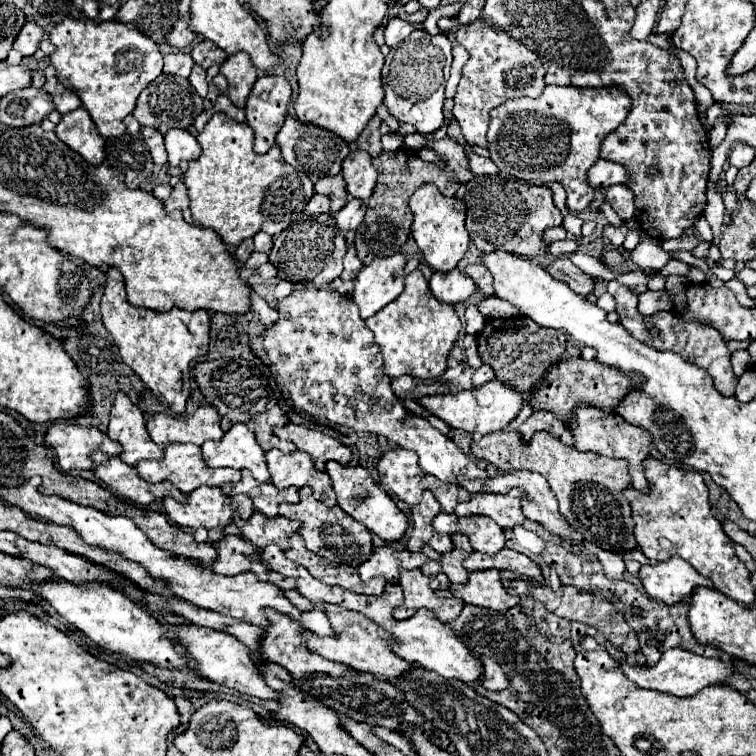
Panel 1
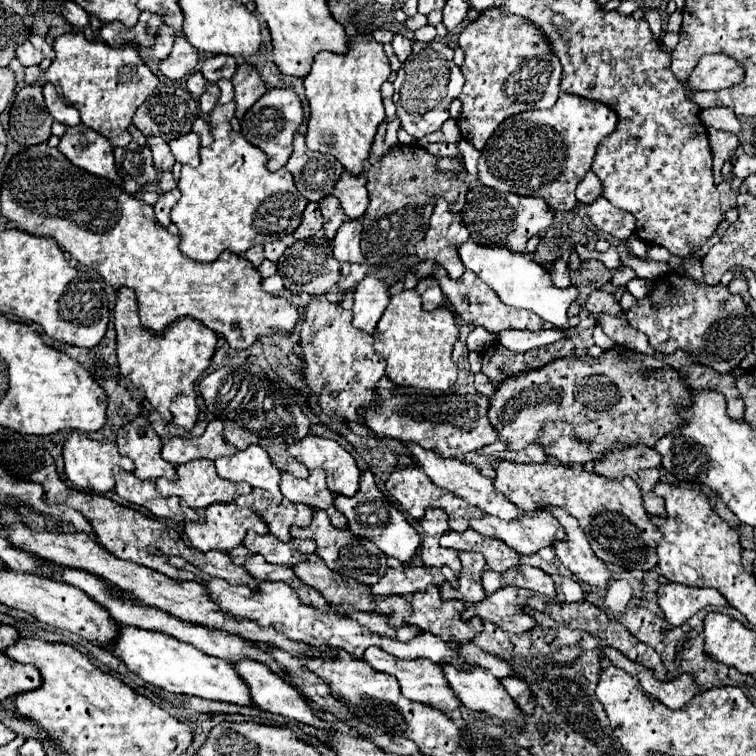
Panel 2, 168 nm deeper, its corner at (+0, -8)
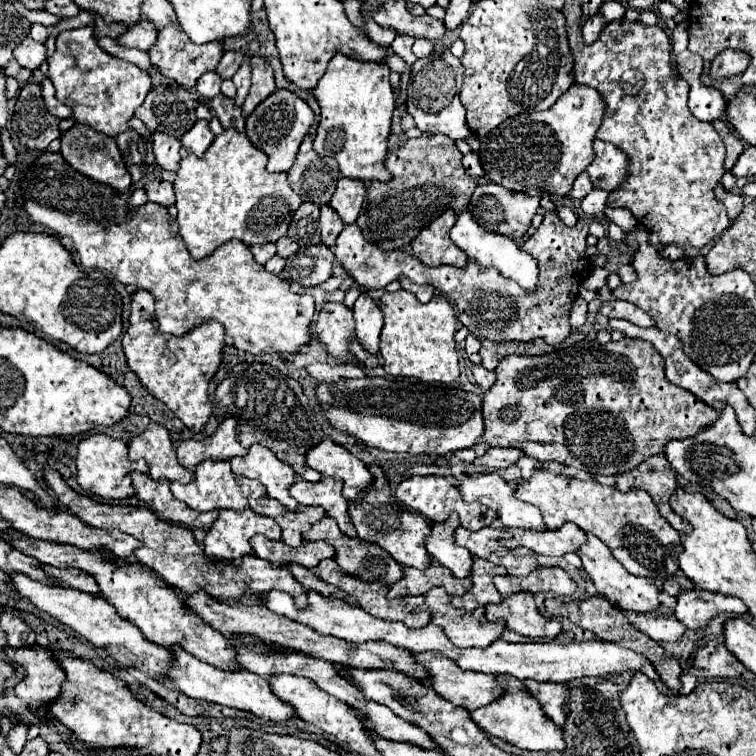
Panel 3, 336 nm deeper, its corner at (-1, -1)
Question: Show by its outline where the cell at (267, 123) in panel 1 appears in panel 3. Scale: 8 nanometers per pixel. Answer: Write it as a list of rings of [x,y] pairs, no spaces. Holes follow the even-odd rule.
[[[276,89],[246,117],[246,135],[258,149],[262,149],[270,157],[268,171],[288,171],[312,123],[314,111],[308,107],[304,99],[300,99],[296,93],[288,89]]]

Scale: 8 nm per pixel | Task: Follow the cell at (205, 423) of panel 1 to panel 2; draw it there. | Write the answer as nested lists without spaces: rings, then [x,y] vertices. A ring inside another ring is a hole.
[[[213,420],[209,422],[205,434],[201,438],[169,438],[163,446],[163,458],[177,464],[187,464],[197,458],[209,458],[217,460],[223,456],[235,454],[237,448],[227,444],[223,438],[223,422]]]

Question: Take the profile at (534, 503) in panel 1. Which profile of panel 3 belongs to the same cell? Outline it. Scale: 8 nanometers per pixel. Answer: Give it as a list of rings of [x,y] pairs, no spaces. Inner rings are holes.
[[[586,533],[586,537],[588,537],[586,543],[578,549],[578,557],[582,559],[582,569],[588,573],[588,577],[596,585],[598,593],[610,601],[616,601],[620,605],[620,609],[628,609],[628,611],[636,611],[636,613],[654,611],[658,607],[658,587],[650,579],[628,573],[624,569],[624,565],[620,565],[620,561],[616,561],[612,557],[612,553],[608,553],[608,547],[596,535]]]

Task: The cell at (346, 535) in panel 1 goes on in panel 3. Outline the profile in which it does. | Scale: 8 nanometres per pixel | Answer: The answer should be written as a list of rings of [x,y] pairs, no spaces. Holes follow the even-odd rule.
[[[322,517],[320,521],[316,521],[312,525],[312,529],[308,529],[304,535],[304,539],[312,539],[312,541],[326,541],[330,543],[334,549],[336,549],[336,563],[344,569],[344,573],[352,575],[352,577],[358,577],[358,579],[364,579],[364,581],[378,581],[382,585],[392,585],[394,581],[398,581],[402,577],[402,567],[392,561],[392,557],[388,557],[388,553],[384,549],[380,549],[380,545],[374,545],[374,543],[368,543],[364,539],[358,539],[358,537],[346,537],[336,521],[332,517]]]

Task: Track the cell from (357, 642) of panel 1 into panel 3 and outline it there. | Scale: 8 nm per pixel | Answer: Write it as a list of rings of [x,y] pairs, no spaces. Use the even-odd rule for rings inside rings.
[[[412,653],[412,657],[422,663],[422,667],[430,673],[430,685],[442,699],[450,701],[456,707],[466,711],[474,711],[482,705],[488,705],[492,699],[500,695],[498,683],[492,675],[464,671],[448,657],[422,657]]]

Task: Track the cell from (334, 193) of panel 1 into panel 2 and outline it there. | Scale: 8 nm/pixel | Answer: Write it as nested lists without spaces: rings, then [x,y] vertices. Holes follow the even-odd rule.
[[[327,196],[319,204],[321,204],[321,214],[323,214],[323,230],[327,234],[327,240],[333,240],[335,234],[337,234],[337,230],[339,230],[339,226],[347,218],[341,212],[341,204],[339,204],[339,200],[335,200],[335,196]]]

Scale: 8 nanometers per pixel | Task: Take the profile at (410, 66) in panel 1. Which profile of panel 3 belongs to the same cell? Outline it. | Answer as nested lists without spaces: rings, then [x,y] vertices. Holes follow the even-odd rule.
[[[450,51],[438,53],[422,71],[412,73],[406,87],[406,111],[414,117],[414,123],[424,133],[442,133],[450,139],[466,139],[470,129],[466,125],[466,113],[460,103],[464,67]]]

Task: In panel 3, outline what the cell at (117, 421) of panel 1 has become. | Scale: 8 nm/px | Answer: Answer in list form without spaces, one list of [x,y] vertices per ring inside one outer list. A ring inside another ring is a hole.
[[[150,423],[146,431],[142,431],[140,435],[134,435],[128,441],[128,457],[132,461],[146,459],[148,475],[152,479],[164,477],[170,481],[188,483],[194,477],[194,471],[180,467],[180,463],[176,461],[170,435],[166,427],[160,423]]]

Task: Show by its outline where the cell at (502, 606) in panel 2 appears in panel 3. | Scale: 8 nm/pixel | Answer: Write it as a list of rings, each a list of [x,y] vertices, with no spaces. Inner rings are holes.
[[[518,591],[512,593],[510,597],[502,599],[500,609],[504,611],[504,621],[506,627],[526,635],[526,637],[540,637],[540,639],[554,639],[560,631],[562,625],[554,619],[546,619],[534,605],[534,599],[528,591]]]

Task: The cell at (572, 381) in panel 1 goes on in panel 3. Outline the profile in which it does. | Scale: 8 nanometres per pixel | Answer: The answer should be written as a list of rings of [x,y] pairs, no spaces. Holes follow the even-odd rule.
[[[624,337],[618,343],[608,341],[606,345],[600,345],[598,341],[592,341],[592,343],[576,343],[572,347],[562,349],[562,351],[556,349],[552,353],[538,355],[538,357],[510,355],[504,361],[500,361],[500,365],[496,367],[496,383],[486,391],[486,395],[484,395],[482,401],[484,401],[482,413],[484,413],[484,427],[486,427],[482,441],[486,445],[490,445],[490,447],[518,447],[518,449],[524,449],[524,453],[528,457],[534,457],[538,461],[558,461],[562,465],[588,471],[594,477],[596,475],[618,475],[618,473],[624,473],[628,469],[634,469],[646,457],[656,455],[656,453],[662,453],[664,451],[664,445],[668,441],[690,437],[692,433],[700,431],[704,425],[710,425],[716,419],[716,409],[708,407],[696,395],[688,393],[686,389],[680,389],[678,385],[672,385],[666,379],[666,375],[664,375],[664,359],[660,357],[660,353],[652,345],[648,345],[648,341],[644,341],[644,339],[630,339],[630,337]]]

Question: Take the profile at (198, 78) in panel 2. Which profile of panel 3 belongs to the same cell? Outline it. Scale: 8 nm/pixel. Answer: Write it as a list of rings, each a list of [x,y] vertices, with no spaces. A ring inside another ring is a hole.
[[[208,71],[198,79],[196,91],[204,99],[210,99],[210,97],[214,97],[214,93],[220,93],[220,85],[222,85],[222,77],[216,71]]]

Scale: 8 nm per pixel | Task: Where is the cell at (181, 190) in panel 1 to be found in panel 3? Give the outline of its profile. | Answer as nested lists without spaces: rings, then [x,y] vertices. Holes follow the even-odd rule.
[[[156,179],[156,181],[150,181],[144,189],[146,189],[150,201],[160,203],[160,205],[164,205],[164,207],[172,207],[172,205],[174,205],[172,183],[166,183],[166,181],[162,181],[162,179]]]

